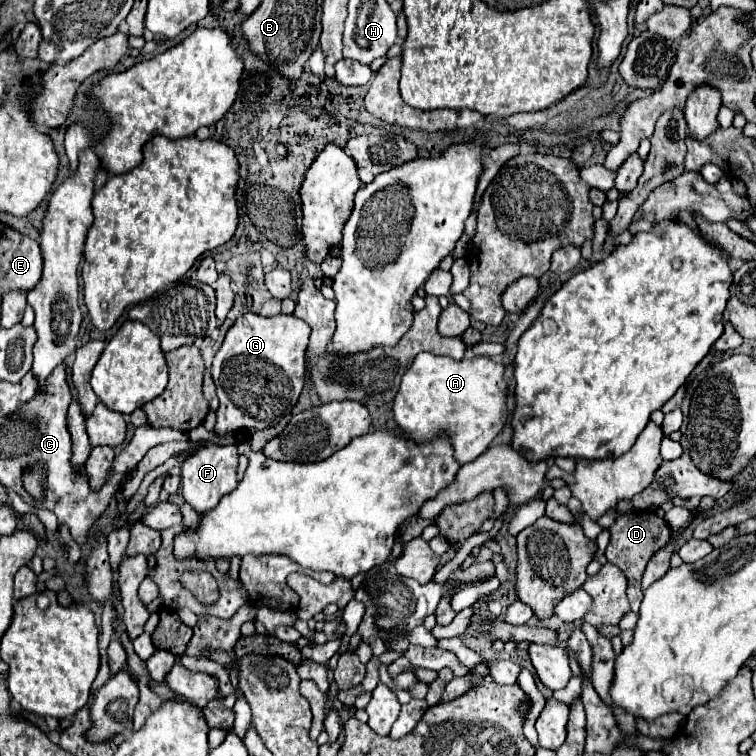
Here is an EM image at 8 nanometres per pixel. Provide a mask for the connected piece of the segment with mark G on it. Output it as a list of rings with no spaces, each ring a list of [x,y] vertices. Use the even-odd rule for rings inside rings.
[[[247,312],[235,320],[213,358],[211,372],[219,396],[215,434],[227,434],[241,428],[267,430],[291,412],[305,382],[309,332],[311,328],[307,322],[287,314],[263,318]]]

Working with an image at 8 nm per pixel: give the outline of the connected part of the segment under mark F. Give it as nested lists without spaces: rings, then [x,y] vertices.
[[[207,444],[195,450],[183,464],[181,464],[181,492],[185,502],[197,512],[205,514],[213,510],[219,500],[237,488],[237,448],[235,446],[215,446]]]

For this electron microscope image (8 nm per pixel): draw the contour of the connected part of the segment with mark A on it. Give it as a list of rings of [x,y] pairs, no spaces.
[[[421,352],[401,380],[393,414],[403,432],[417,438],[417,442],[425,442],[443,432],[451,434],[455,460],[467,464],[481,456],[503,430],[509,416],[507,394],[509,382],[505,380],[505,364],[501,360],[467,356],[457,362],[447,356]]]

